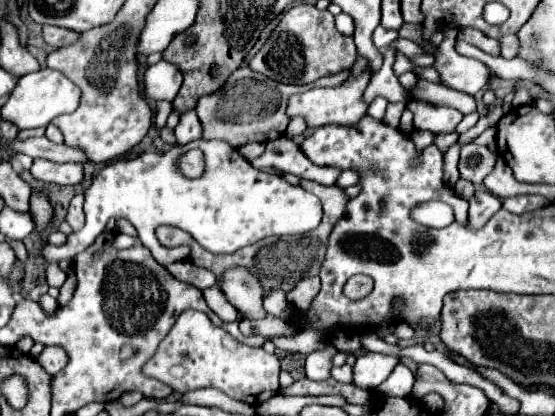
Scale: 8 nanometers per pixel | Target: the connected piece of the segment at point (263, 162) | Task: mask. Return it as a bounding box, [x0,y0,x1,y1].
[250,137,340,185]

